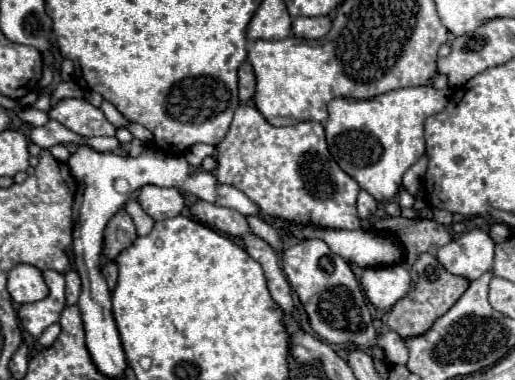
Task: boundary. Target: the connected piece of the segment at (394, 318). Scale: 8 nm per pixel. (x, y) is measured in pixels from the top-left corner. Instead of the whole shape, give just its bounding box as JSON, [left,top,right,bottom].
[388,253,470,337]

